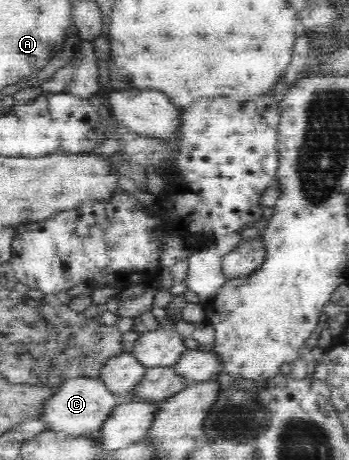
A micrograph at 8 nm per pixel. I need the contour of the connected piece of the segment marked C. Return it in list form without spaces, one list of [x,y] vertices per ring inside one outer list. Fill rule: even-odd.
[[[80,376],[72,378],[59,387],[59,391],[47,402],[43,418],[51,422],[52,430],[60,430],[72,435],[97,434],[114,409],[128,398],[108,390],[104,380]]]

